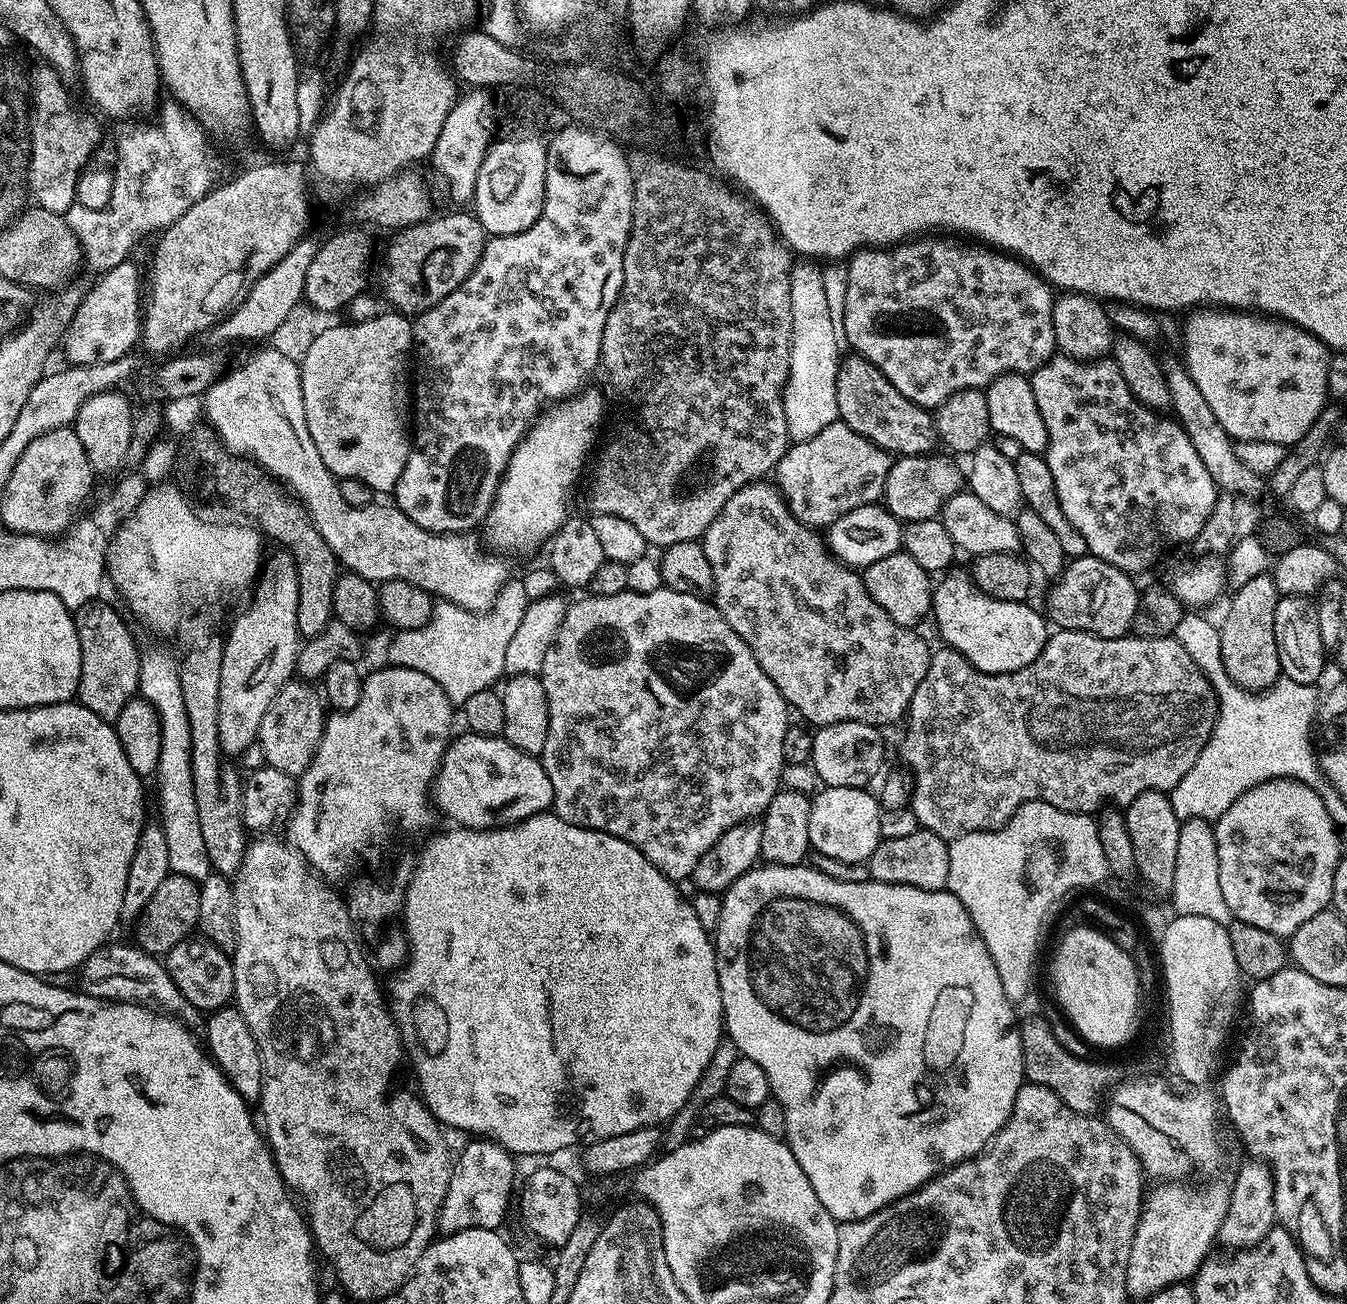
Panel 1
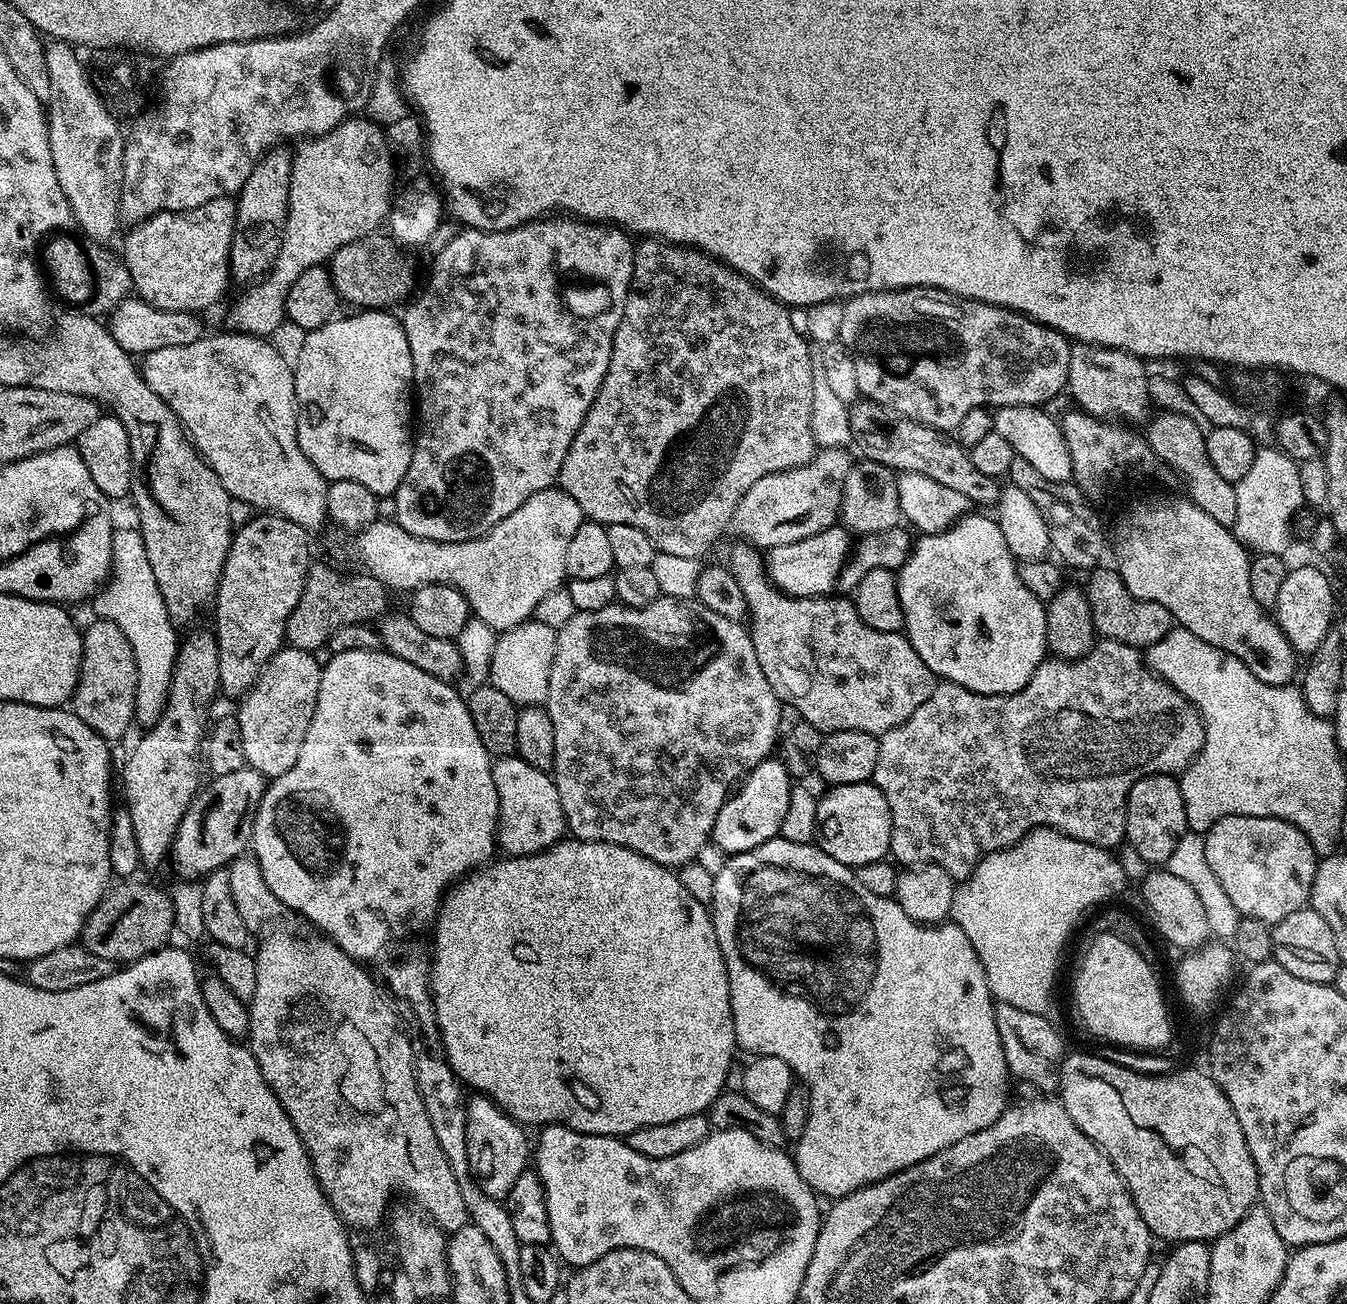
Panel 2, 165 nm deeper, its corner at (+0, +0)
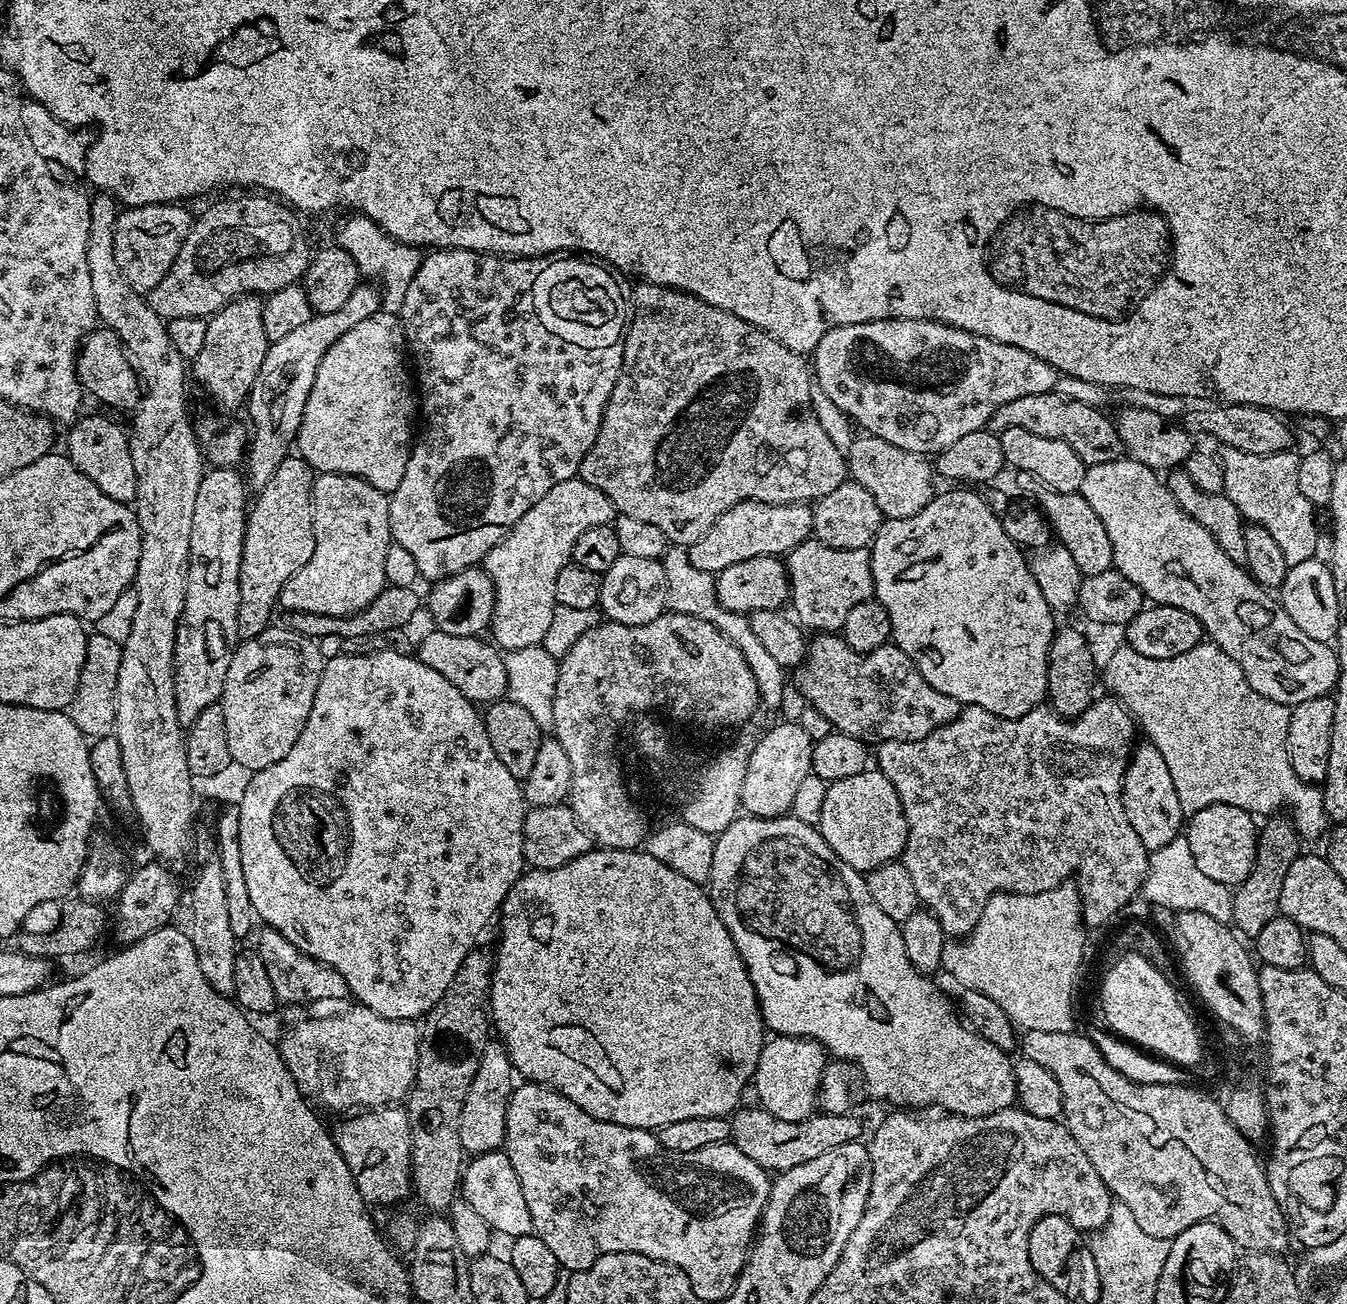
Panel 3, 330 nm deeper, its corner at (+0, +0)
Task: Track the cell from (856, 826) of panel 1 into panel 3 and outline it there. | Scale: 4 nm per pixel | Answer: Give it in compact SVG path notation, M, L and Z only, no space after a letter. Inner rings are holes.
M865 770L850 778L831 781L818 827L834 854L861 874L893 863L903 853L908 837L902 802L892 783L879 770Z

